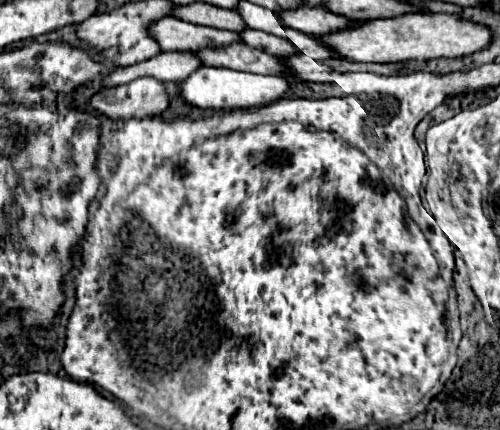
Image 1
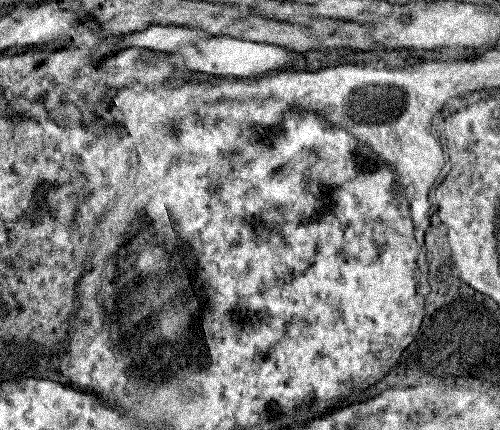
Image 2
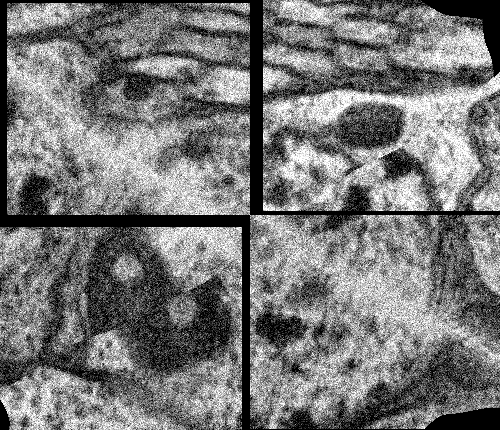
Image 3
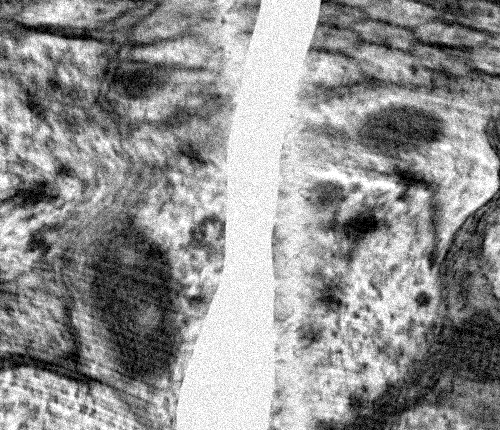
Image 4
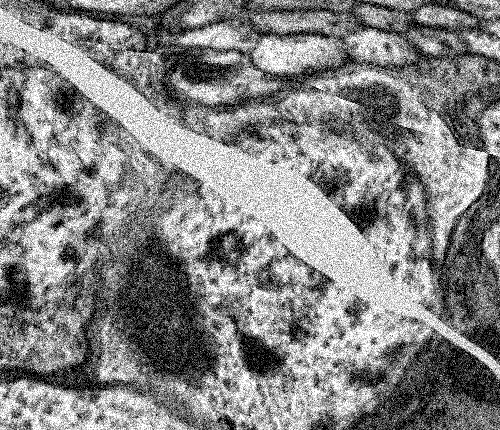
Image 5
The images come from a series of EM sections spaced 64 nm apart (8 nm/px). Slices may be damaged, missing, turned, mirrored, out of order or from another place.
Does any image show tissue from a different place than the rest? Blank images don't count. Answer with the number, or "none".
none

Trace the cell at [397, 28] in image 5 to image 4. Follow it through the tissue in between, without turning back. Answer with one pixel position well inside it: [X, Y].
[381, 34]

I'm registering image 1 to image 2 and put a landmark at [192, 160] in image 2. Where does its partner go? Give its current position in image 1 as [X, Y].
[203, 200]

